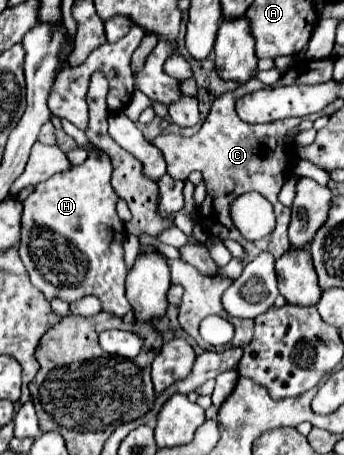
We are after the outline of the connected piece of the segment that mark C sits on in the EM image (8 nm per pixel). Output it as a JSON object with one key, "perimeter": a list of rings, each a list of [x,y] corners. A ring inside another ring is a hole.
{"perimeter":[[[253,78],[253,80],[247,80],[245,84],[241,84],[237,90],[217,96],[215,102],[211,104],[209,116],[205,118],[201,130],[195,136],[181,138],[177,134],[161,134],[153,140],[153,144],[163,152],[165,162],[167,162],[167,172],[172,178],[186,180],[193,171],[203,174],[207,196],[205,196],[205,202],[197,208],[197,216],[203,216],[203,218],[199,218],[199,222],[205,226],[205,230],[209,234],[237,240],[247,250],[247,258],[243,260],[245,264],[251,262],[261,252],[271,252],[275,258],[279,258],[291,248],[289,238],[287,238],[291,208],[283,206],[277,200],[277,194],[283,186],[285,172],[289,170],[289,164],[295,158],[293,148],[283,142],[283,136],[291,128],[295,128],[297,122],[295,122],[295,118],[289,118],[289,120],[277,120],[273,124],[245,124],[245,122],[241,122],[241,118],[235,112],[235,102],[241,96],[245,96],[251,90],[257,90],[261,86],[263,84],[259,82],[259,78]],[[243,190],[255,190],[255,192],[267,196],[267,200],[273,204],[275,216],[277,216],[275,230],[269,236],[255,240],[255,242],[245,240],[231,222],[231,202],[237,196],[241,196]]]}

